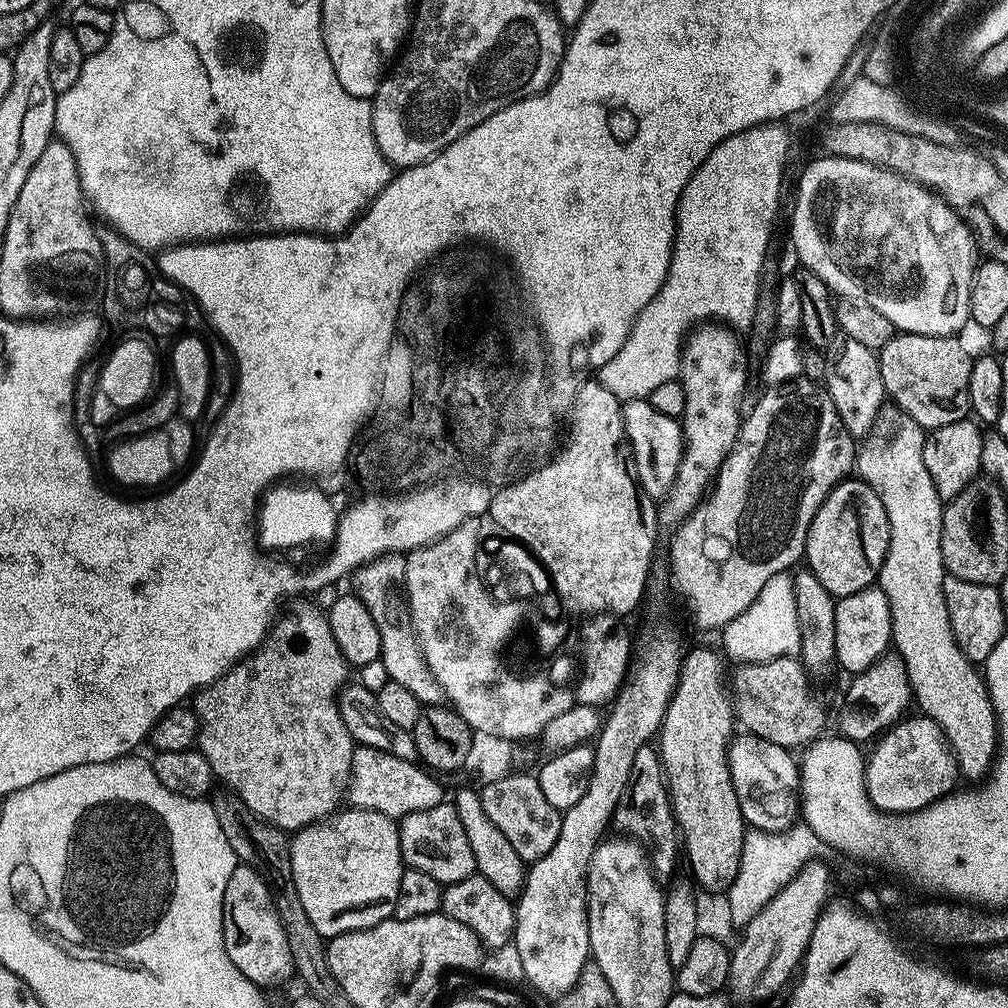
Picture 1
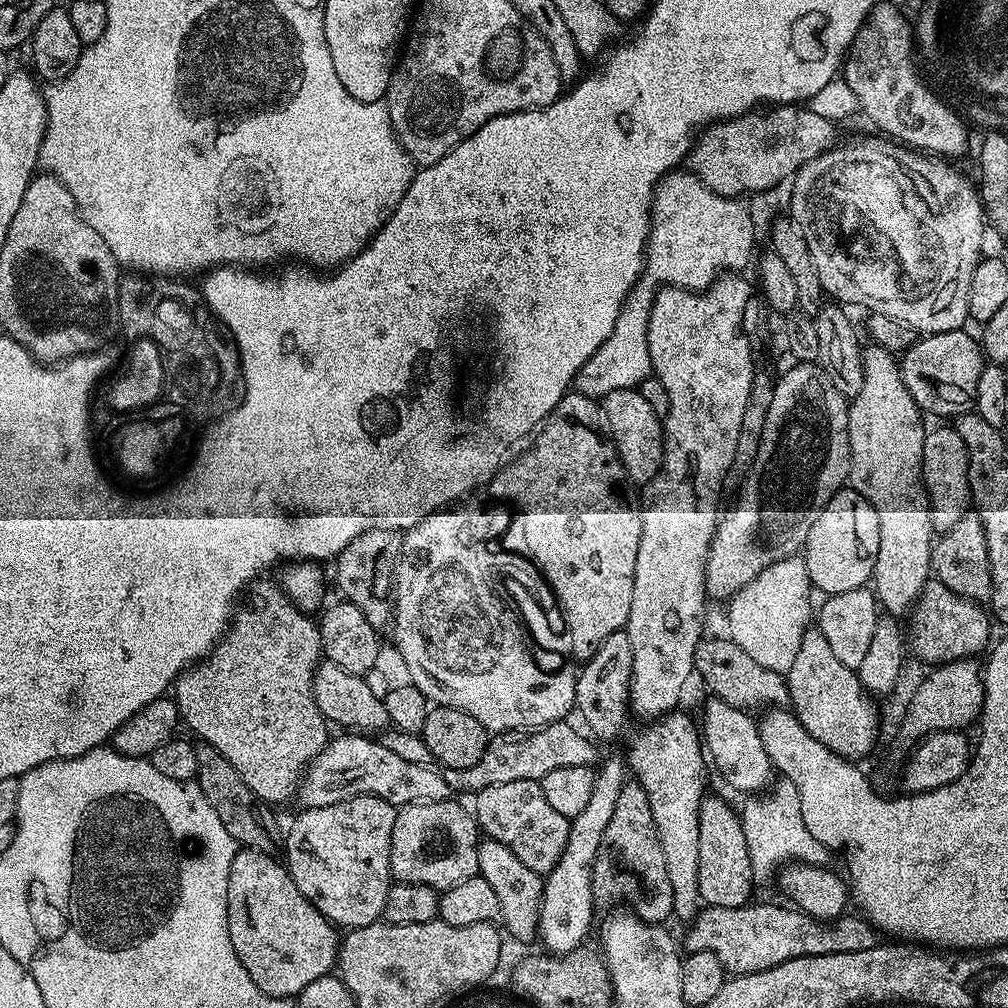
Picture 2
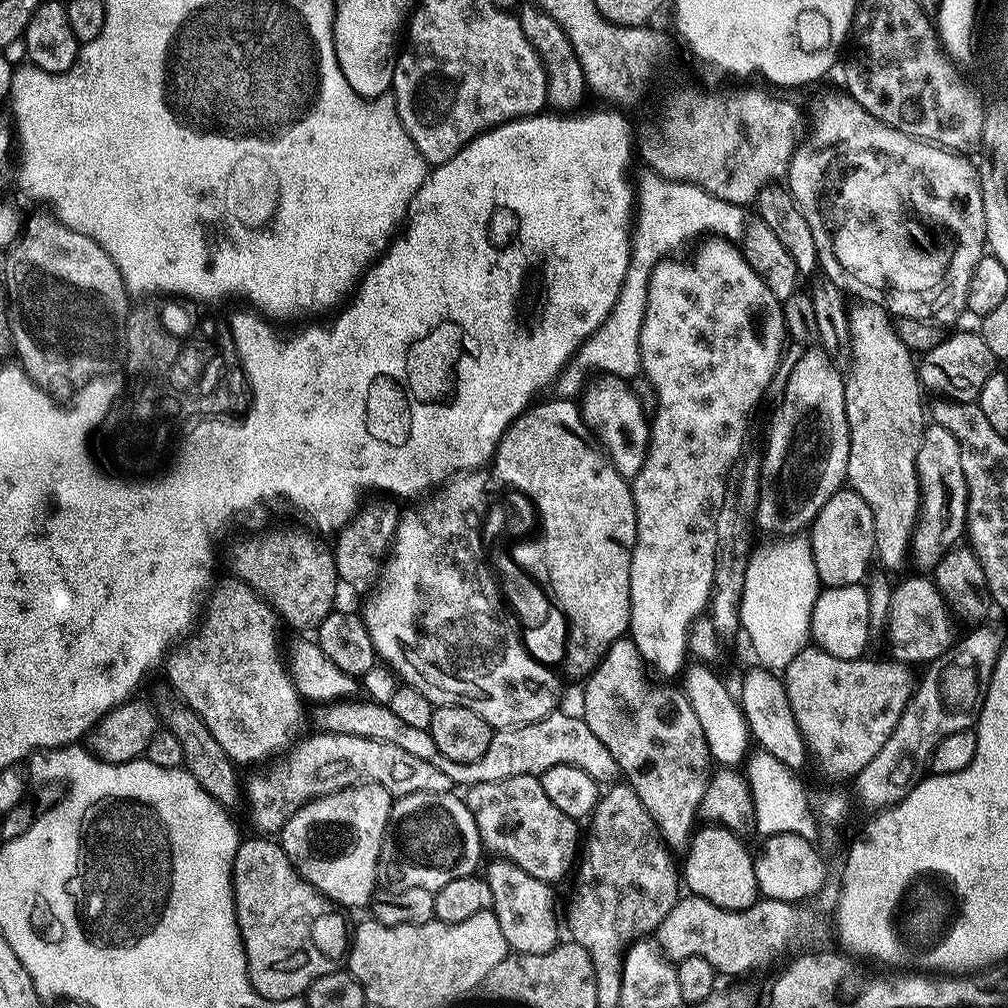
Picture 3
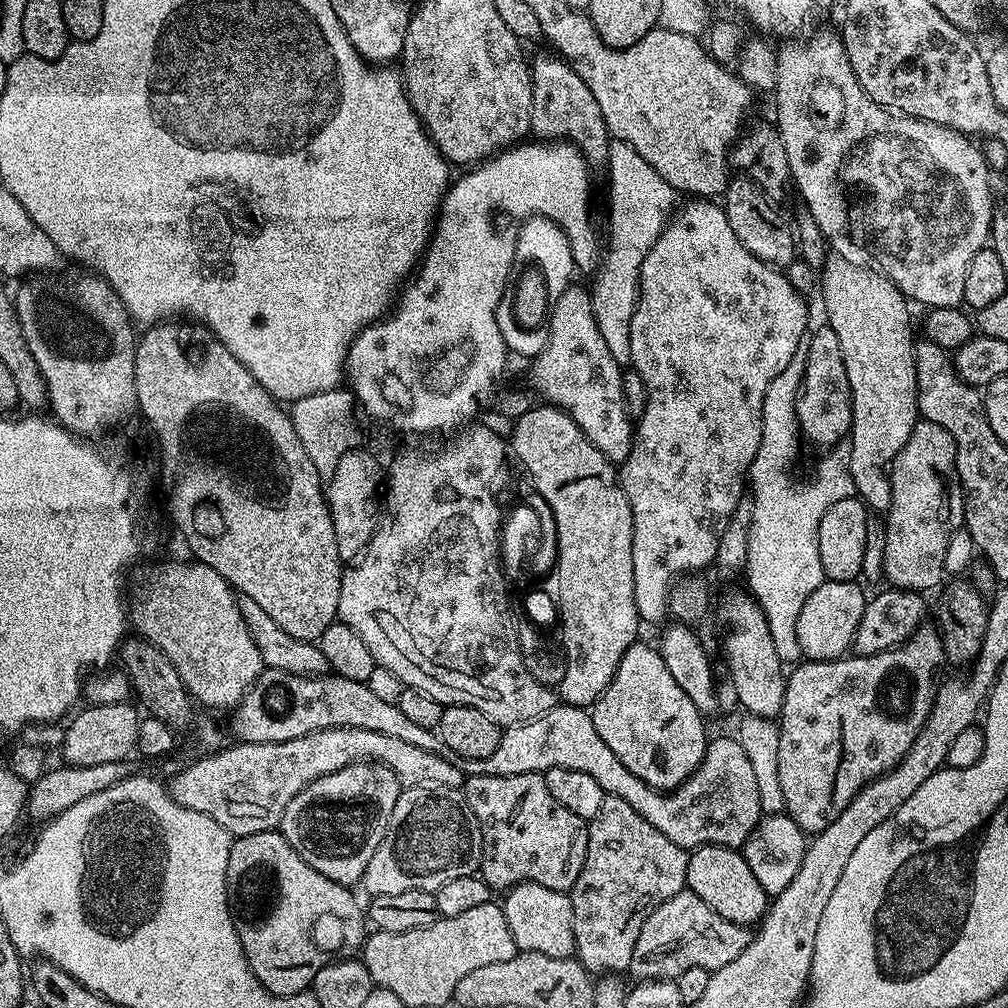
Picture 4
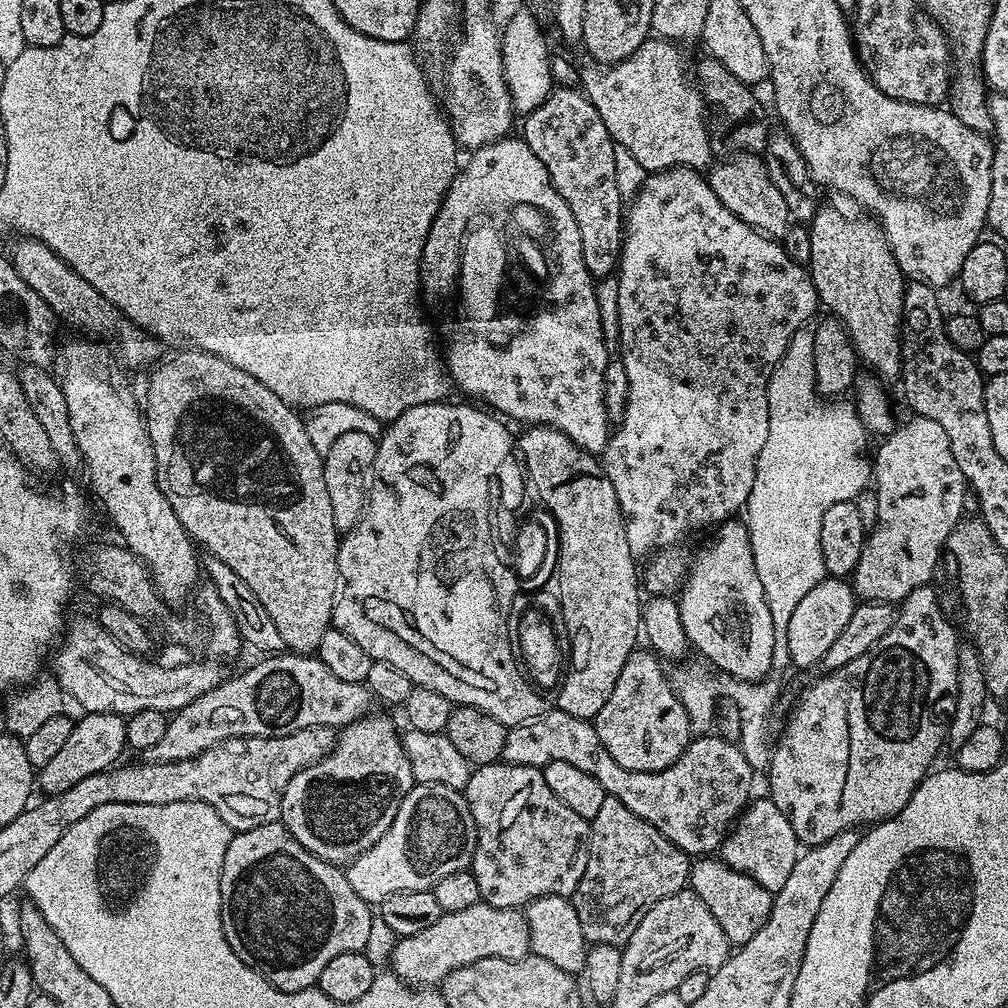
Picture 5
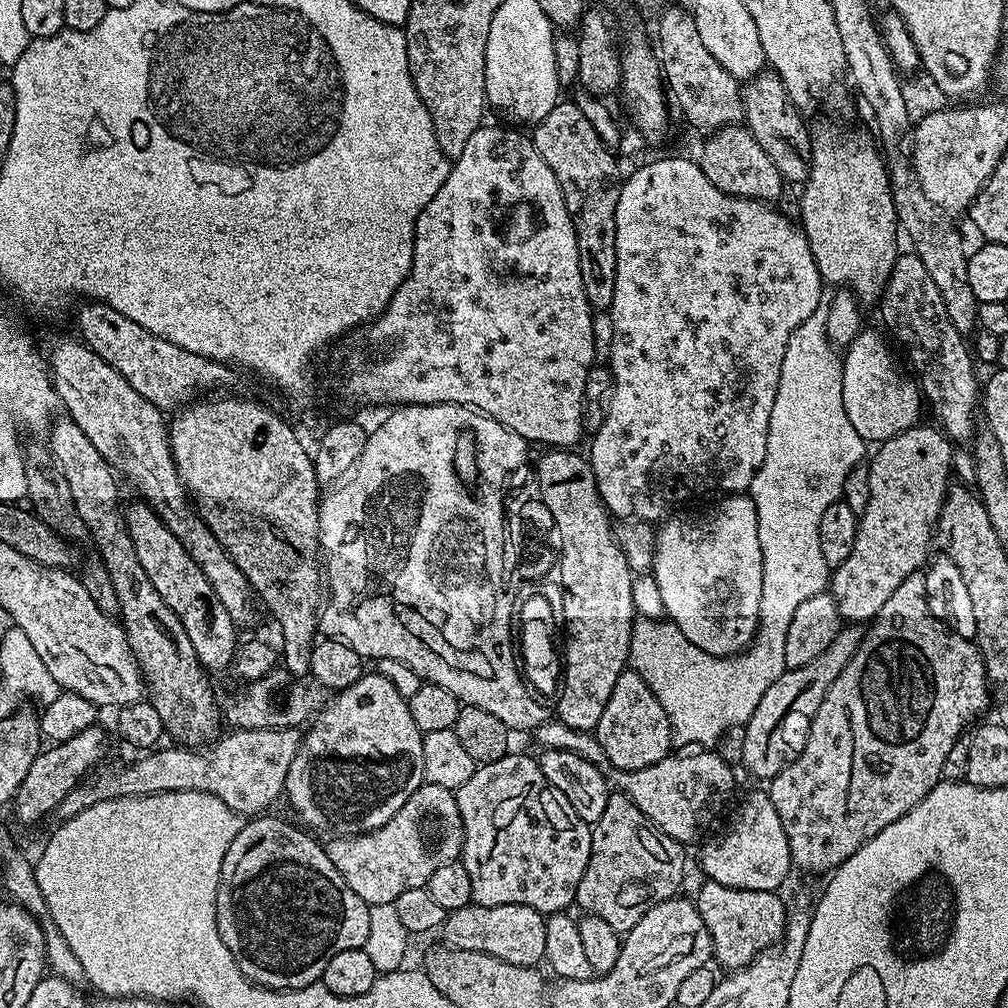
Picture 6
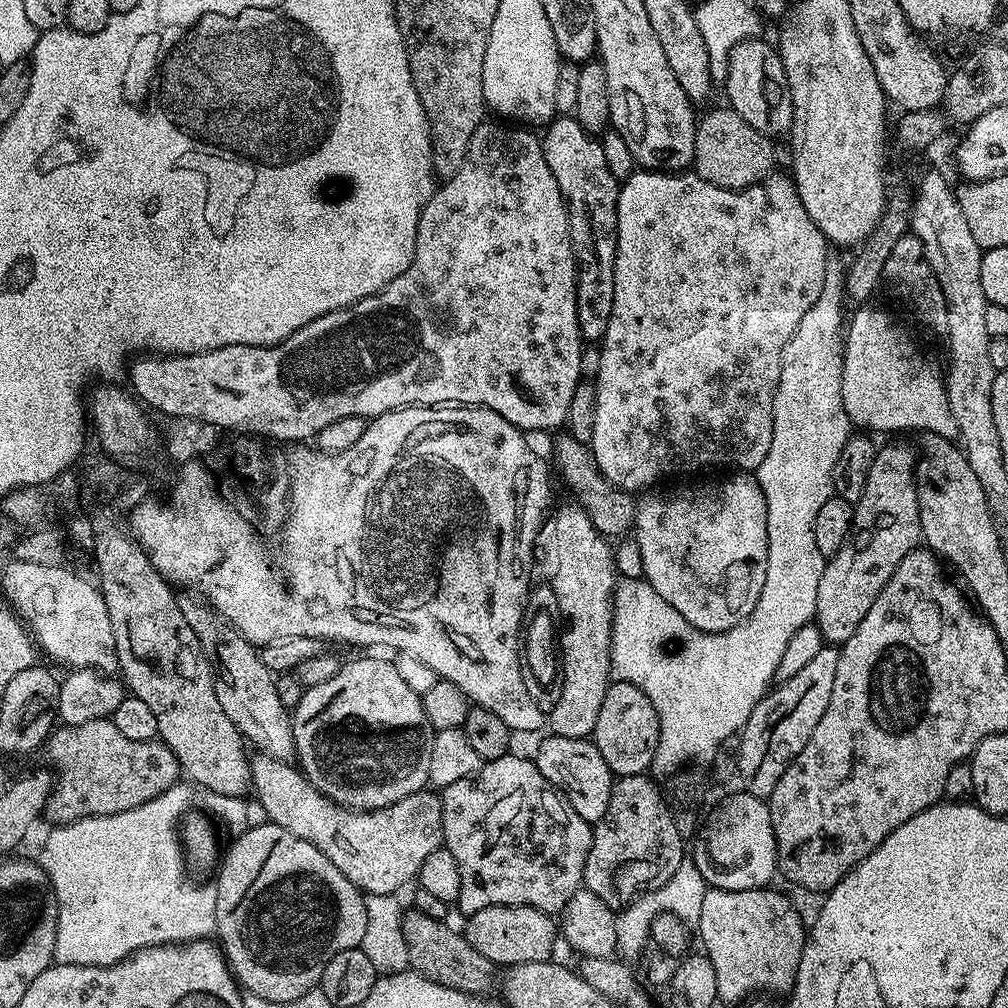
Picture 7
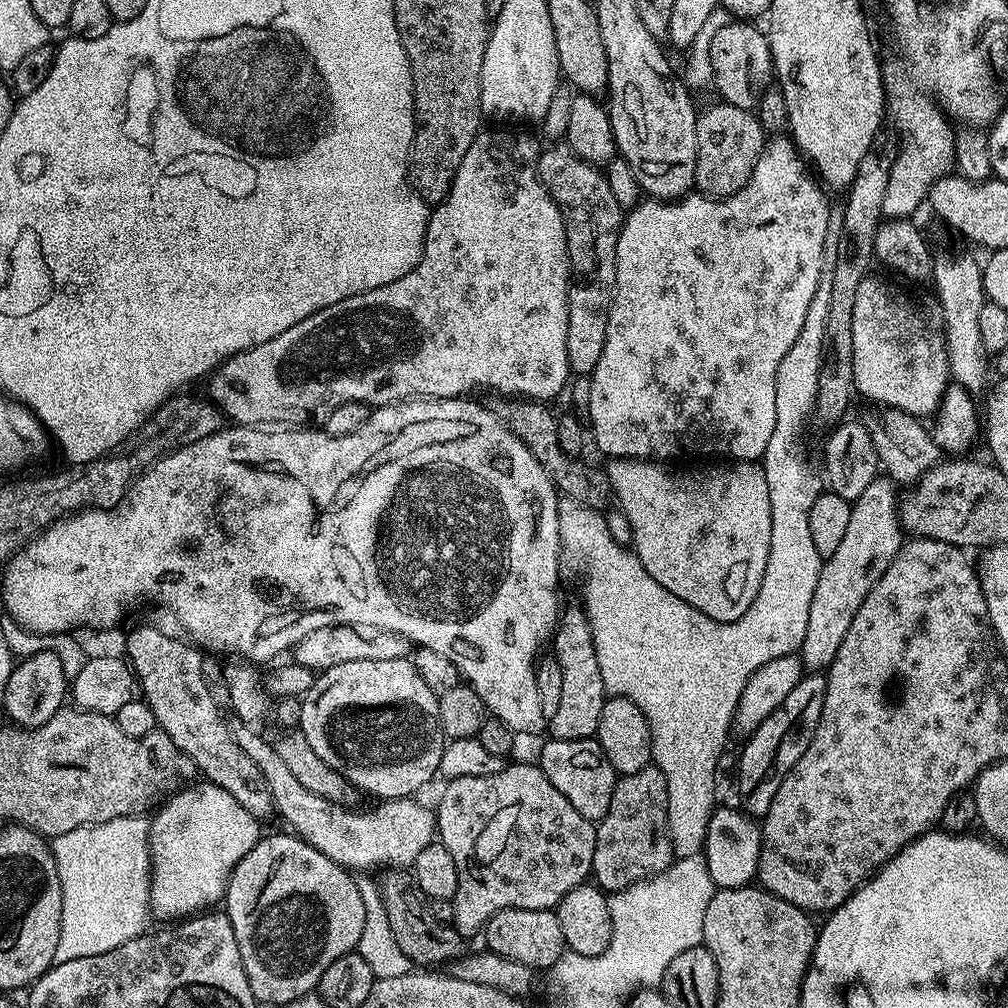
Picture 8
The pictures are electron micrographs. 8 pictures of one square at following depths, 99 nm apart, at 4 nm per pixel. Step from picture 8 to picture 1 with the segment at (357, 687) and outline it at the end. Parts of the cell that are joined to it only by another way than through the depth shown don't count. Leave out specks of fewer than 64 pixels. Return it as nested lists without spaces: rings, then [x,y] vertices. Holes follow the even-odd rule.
[[[348,806],[345,812],[337,810],[331,816],[299,829],[290,840],[290,862],[294,866],[296,893],[298,898],[302,898],[302,910],[306,910],[306,918],[314,922],[314,930],[325,938],[360,932],[389,919],[393,915],[393,904],[399,896],[400,880],[406,869],[400,857],[397,821],[381,812],[355,806]]]

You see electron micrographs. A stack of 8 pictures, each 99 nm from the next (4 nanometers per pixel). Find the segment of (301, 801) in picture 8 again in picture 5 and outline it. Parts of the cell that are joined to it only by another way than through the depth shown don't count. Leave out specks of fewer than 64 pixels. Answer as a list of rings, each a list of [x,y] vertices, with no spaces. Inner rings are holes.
[[[413,783],[406,798],[402,798],[402,806],[398,806],[398,814],[394,814],[394,822],[390,822],[386,834],[378,838],[378,842],[374,842],[370,850],[366,850],[347,865],[346,875],[358,898],[362,898],[369,906],[380,906],[392,895],[398,895],[400,892],[431,890],[438,882],[442,882],[442,878],[446,878],[446,874],[471,869],[475,853],[474,814],[470,814],[470,806],[463,791],[441,784]]]

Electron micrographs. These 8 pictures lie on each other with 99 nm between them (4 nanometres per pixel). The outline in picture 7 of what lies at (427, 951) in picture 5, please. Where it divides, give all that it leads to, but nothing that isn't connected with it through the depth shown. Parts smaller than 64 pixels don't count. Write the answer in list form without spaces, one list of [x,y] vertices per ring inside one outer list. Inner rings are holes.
[[[499,904],[486,906],[486,910],[478,910],[467,917],[466,935],[470,946],[478,950],[478,954],[492,963],[493,966],[507,966],[522,962],[542,962],[552,960],[552,947],[558,944],[558,924],[549,913],[525,904]]]

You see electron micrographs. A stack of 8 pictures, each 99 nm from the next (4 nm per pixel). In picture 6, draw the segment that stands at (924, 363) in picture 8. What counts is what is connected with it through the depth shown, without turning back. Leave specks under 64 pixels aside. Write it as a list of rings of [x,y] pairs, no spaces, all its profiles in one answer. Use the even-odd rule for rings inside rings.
[[[862,330],[858,338],[848,344],[842,356],[842,402],[846,406],[846,418],[850,418],[854,430],[858,430],[866,442],[889,440],[921,423],[920,386],[911,375],[903,376],[900,373],[900,368],[888,349],[889,341],[881,336],[876,332]]]

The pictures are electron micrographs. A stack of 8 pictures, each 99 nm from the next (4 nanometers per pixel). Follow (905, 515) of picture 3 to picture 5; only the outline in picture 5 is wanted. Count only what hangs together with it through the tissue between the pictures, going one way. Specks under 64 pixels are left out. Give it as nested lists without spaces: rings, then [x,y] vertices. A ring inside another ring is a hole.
[[[827,206],[817,208],[816,217],[812,219],[812,223],[808,228],[810,236],[810,260],[807,267],[810,269],[812,285],[816,291],[817,301],[819,301],[823,307],[825,304],[825,306],[832,311],[829,313],[844,325],[844,329],[847,330],[848,336],[852,339],[852,345],[856,351],[859,363],[863,365],[863,367],[865,364],[865,366],[868,367],[865,369],[871,370],[877,377],[885,378],[884,376],[894,376],[894,378],[896,378],[900,376],[900,321],[902,319],[902,302],[904,301],[906,277],[903,270],[898,266],[898,262],[890,250],[888,240],[884,237],[884,231],[880,229],[879,223],[872,218],[864,219],[868,220],[847,220],[836,208],[827,208]]]

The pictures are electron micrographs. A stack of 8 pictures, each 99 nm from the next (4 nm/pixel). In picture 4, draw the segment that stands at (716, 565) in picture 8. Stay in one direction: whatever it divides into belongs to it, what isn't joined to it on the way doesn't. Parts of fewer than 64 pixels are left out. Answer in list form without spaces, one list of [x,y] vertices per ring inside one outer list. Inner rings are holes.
[[[732,592],[720,604],[720,620],[728,631],[724,636],[724,660],[728,663],[727,671],[734,682],[734,690],[738,690],[740,708],[754,716],[776,718],[784,704],[786,672],[780,669],[782,661],[765,609],[751,595],[748,596]]]

